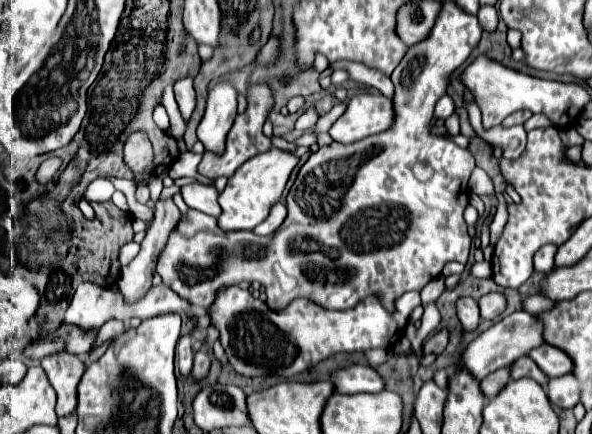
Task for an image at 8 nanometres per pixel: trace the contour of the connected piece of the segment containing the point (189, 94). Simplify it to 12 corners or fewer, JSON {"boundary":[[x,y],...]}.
{"boundary":[[193,79],[173,85],[181,117],[189,121],[195,109]]}

